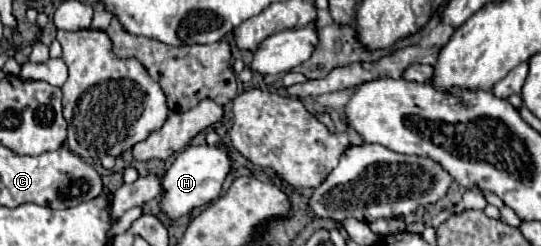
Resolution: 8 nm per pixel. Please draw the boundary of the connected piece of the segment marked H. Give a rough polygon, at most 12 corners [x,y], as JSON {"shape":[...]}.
{"shape":[[225,144],[189,146],[163,176],[171,218],[215,200],[233,168]]}

